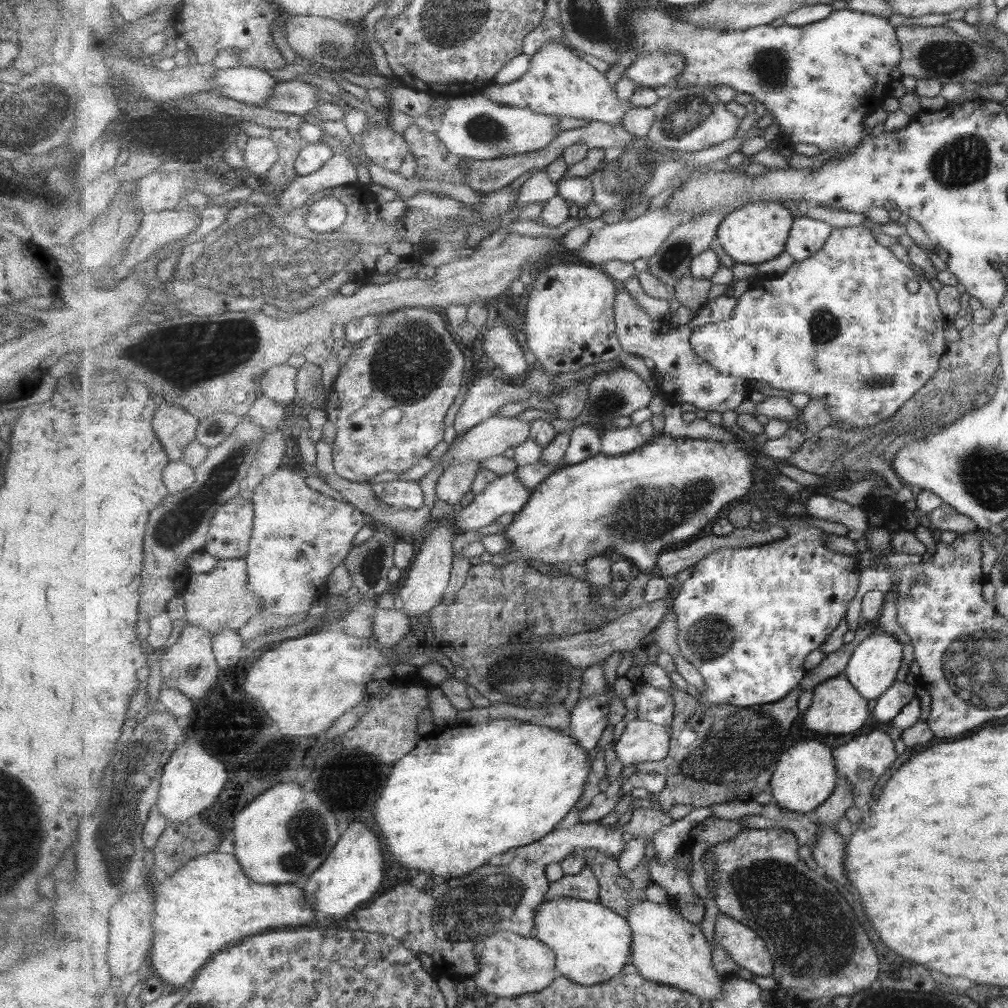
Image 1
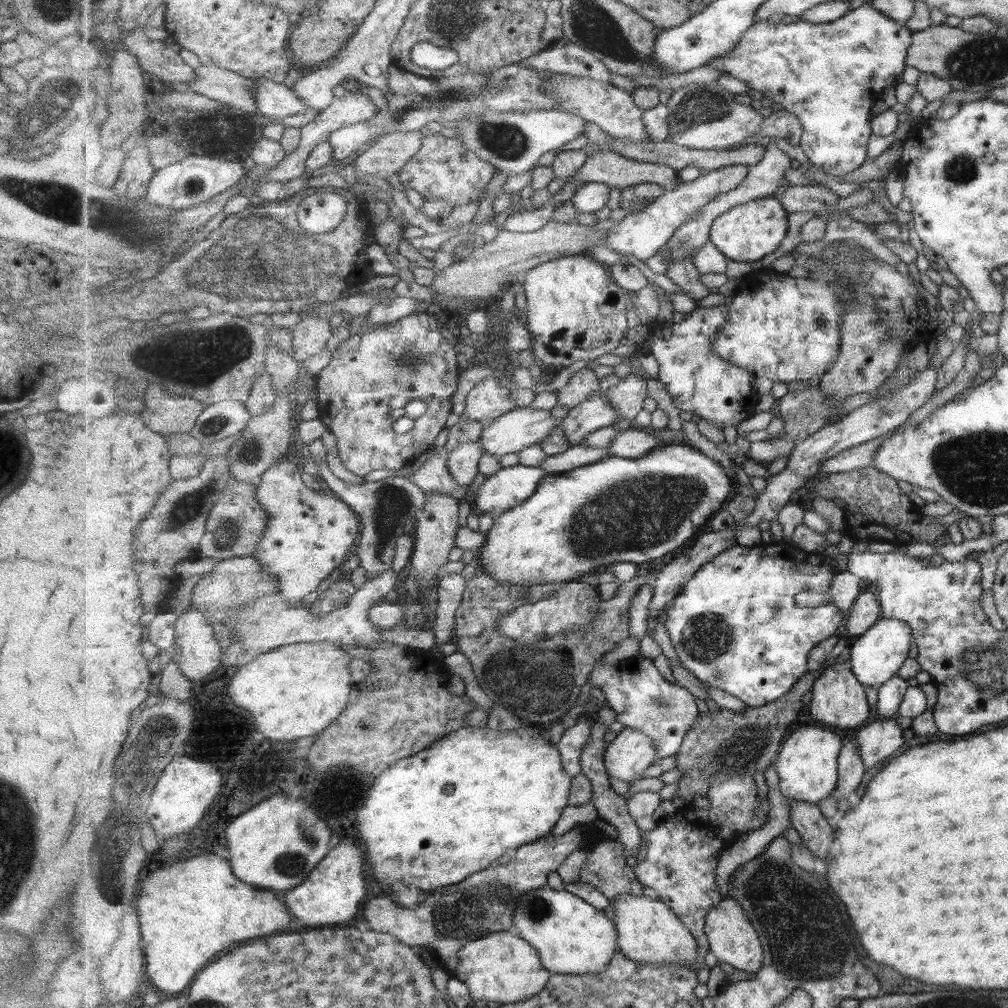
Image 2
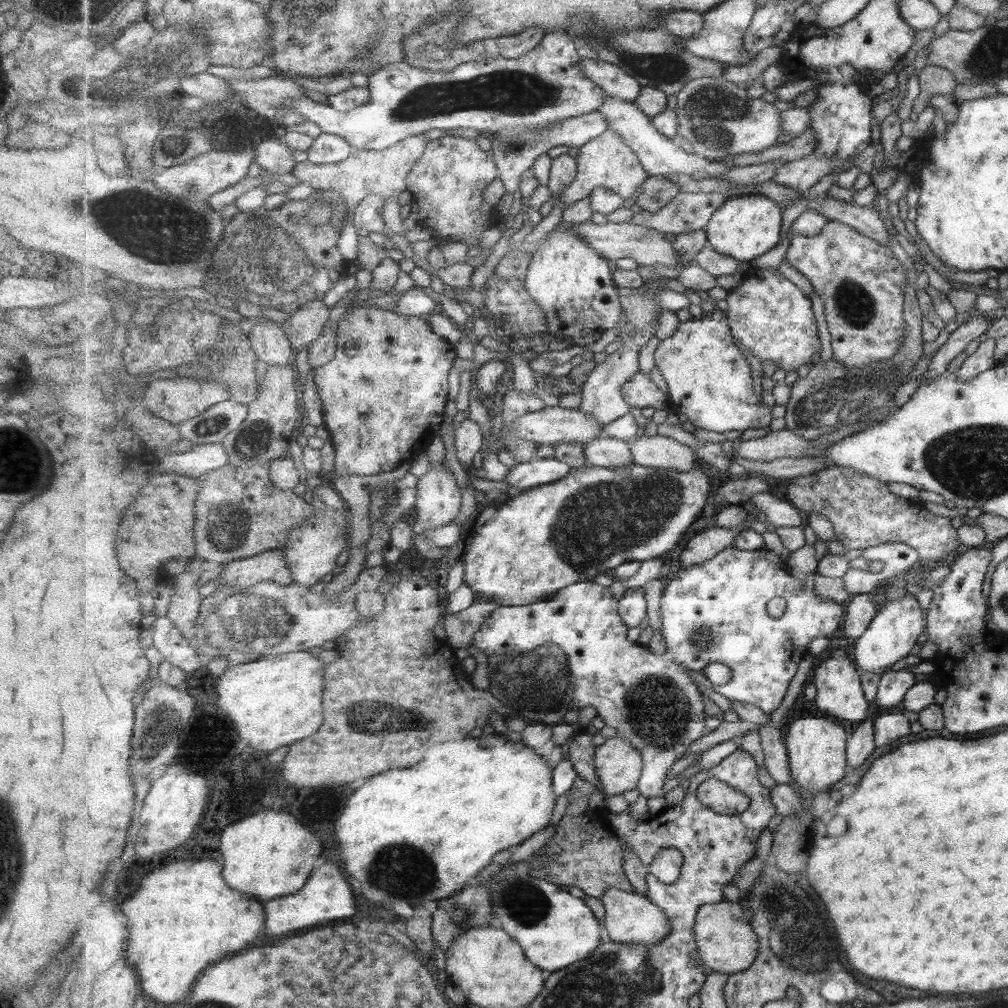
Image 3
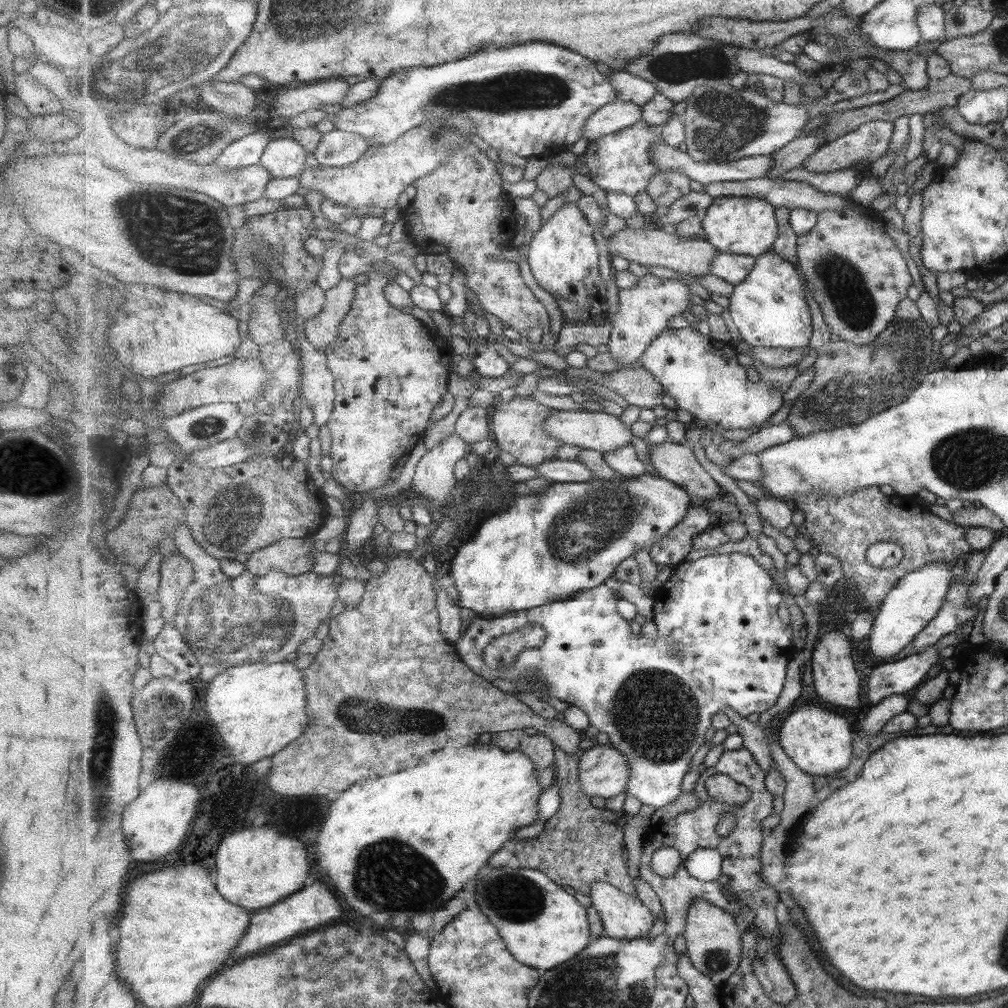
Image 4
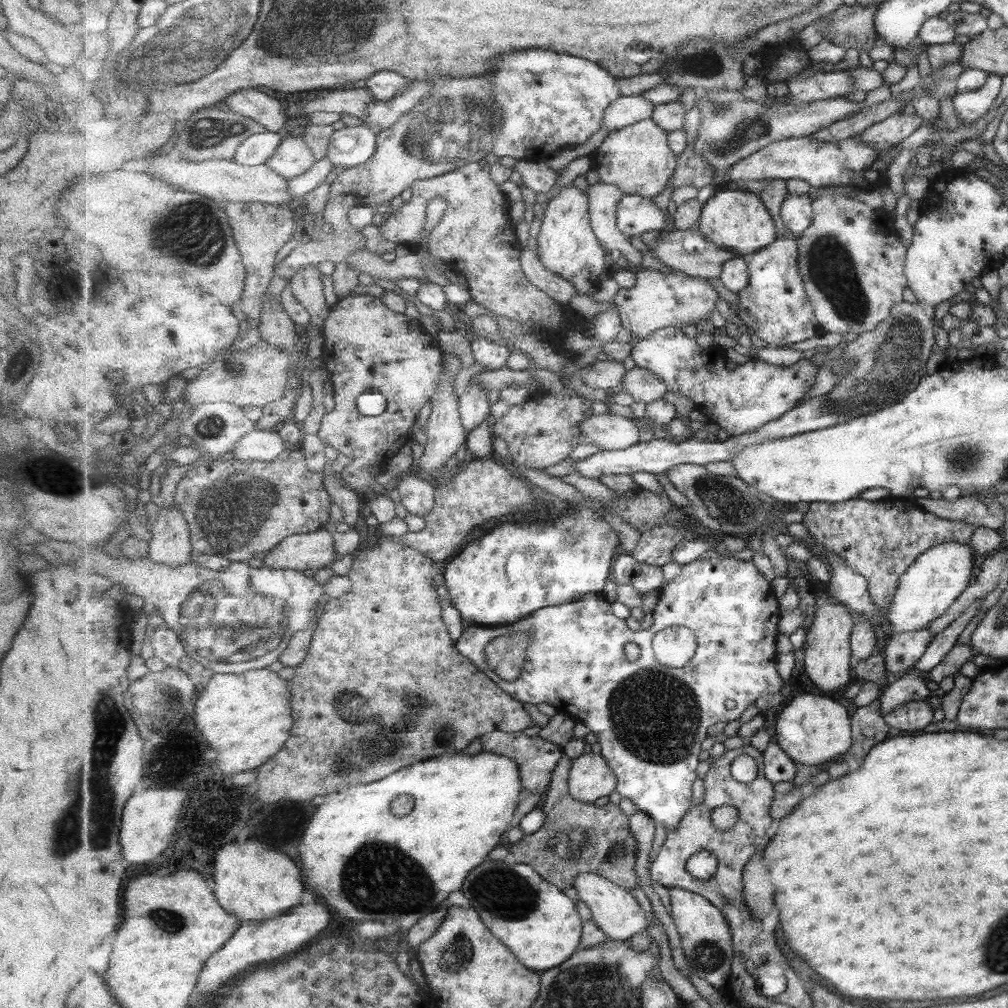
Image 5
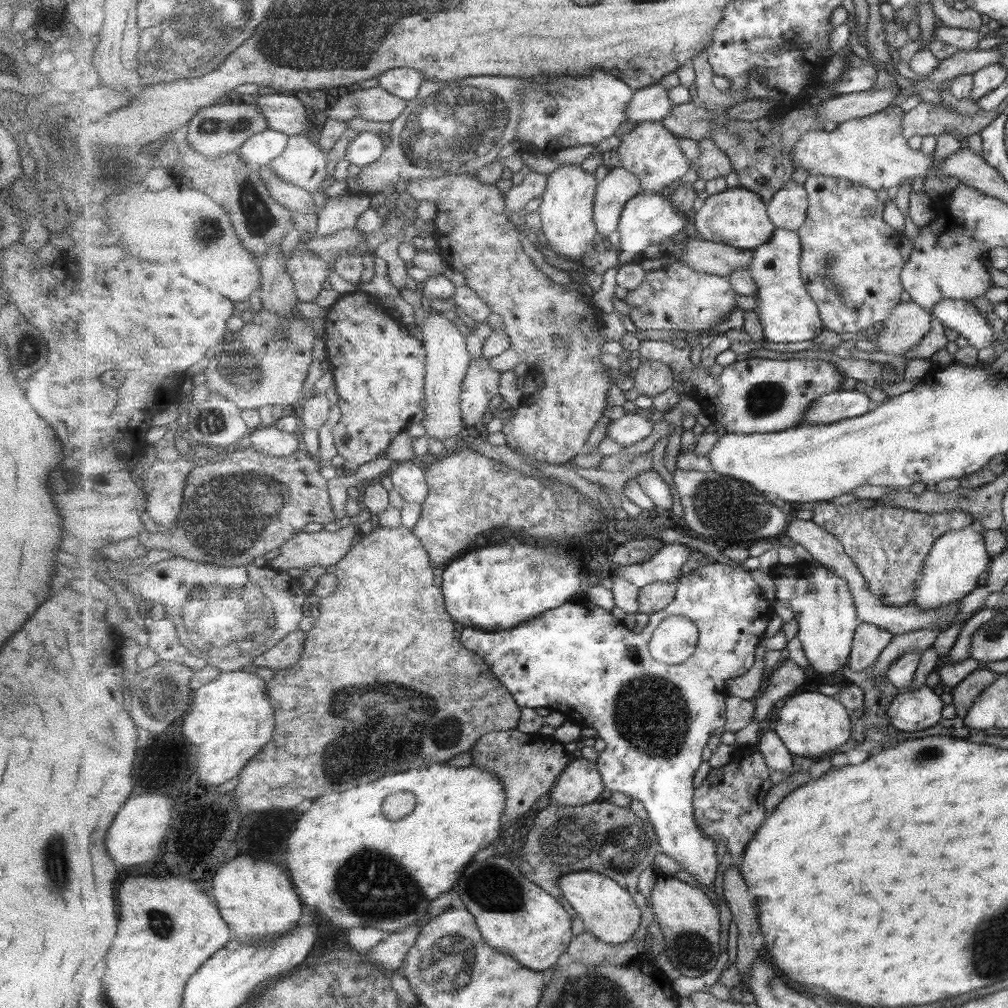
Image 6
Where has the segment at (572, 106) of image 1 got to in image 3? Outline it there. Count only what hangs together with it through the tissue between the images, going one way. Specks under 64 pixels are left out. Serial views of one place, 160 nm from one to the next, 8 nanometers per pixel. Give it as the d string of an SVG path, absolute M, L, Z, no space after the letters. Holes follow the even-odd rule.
M607 95L598 112L601 112L601 115L607 119L611 129L623 137L625 145L631 147L637 153L641 164L651 177L657 175L671 176L675 173L691 175L706 172L707 177L718 178L725 171L735 167L722 161L713 161L695 153L685 152L679 146L678 141L661 134L652 122L653 119L639 110L634 102L625 102L623 98L613 98L613 96Z

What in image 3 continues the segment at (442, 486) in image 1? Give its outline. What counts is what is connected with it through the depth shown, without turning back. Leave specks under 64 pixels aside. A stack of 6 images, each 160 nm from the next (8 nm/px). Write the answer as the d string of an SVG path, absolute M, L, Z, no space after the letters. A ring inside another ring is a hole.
M471 419L462 421L455 430L456 457L463 469L470 469L474 464L475 457L483 446L483 432L481 428Z

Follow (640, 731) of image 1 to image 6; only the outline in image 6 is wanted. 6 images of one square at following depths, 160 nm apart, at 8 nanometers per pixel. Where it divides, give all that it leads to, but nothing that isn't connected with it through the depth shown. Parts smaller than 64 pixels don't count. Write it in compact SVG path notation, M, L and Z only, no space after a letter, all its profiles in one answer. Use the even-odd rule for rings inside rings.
M575 756L549 794L549 805L588 805L601 799L605 787L597 760Z

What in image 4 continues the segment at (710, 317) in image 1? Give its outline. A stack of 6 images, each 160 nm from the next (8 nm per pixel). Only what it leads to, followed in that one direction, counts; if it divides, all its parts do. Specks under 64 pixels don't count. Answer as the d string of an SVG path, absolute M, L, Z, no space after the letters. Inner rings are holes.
M693 325L685 328L666 329L657 335L657 340L647 348L645 354L641 354L642 368L648 370L657 379L657 382L665 388L675 402L675 405L685 412L689 412L693 419L700 424L717 424L725 430L737 430L737 428L755 428L761 426L783 406L783 392L776 382L770 382L765 378L757 382L751 382L749 372L745 366L739 364L739 353L731 346L731 343L715 340L709 336L703 336L694 329Z

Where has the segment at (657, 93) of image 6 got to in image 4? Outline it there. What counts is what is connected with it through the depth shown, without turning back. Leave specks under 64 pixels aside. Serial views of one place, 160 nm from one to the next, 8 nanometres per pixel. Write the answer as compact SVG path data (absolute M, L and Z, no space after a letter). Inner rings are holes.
M615 101L607 104L601 110L597 110L587 122L585 122L585 134L583 137L589 142L601 139L603 136L620 132L630 128L643 118L643 106L633 102Z

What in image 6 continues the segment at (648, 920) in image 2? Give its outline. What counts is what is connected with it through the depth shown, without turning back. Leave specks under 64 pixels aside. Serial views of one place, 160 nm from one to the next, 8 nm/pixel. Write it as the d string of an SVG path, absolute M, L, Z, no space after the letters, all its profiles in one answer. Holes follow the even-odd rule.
M579 871L561 877L560 886L564 890L564 898L584 918L587 931L599 940L621 944L629 942L639 930L643 912L628 889L623 888L616 880L595 871Z

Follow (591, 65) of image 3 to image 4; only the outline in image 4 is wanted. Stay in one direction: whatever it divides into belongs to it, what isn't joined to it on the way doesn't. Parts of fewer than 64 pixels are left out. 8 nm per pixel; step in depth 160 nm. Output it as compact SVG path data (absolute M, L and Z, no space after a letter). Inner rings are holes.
M613 70L608 76L619 101L645 105L660 93L653 83L630 74L625 70Z

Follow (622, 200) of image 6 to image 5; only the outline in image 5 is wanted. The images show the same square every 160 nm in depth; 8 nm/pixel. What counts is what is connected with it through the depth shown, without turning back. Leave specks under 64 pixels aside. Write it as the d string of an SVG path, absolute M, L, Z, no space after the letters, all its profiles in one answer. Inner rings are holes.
M598 182L589 186L590 219L600 243L608 250L619 250L631 265L641 264L643 254L633 247L618 227L617 206L625 193L614 184Z

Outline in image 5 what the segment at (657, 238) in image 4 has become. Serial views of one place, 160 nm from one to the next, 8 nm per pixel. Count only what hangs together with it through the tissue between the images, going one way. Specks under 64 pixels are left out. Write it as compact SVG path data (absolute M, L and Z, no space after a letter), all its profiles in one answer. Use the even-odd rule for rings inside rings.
M676 230L654 242L651 246L654 257L675 271L709 279L719 277L728 260L743 257L717 246L714 242L708 242L702 252L689 252L685 250L683 242L686 234L686 231Z

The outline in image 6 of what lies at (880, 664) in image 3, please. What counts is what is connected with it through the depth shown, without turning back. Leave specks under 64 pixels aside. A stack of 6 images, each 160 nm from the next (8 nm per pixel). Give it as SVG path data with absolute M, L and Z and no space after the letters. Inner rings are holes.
M973 522L970 526L959 529L953 532L945 533L941 536L941 540L936 540L936 543L929 548L929 554L925 556L923 568L919 570L919 575L914 580L914 587L912 588L913 600L910 604L919 607L919 609L939 609L939 607L947 607L947 605L960 602L965 596L977 587L977 576L982 572L987 572L988 566L991 562L991 557L985 549L985 540L981 537L981 529Z

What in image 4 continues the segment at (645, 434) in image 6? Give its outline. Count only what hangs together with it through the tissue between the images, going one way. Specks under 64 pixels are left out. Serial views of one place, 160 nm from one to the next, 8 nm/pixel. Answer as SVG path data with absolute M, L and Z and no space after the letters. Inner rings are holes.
M558 410L544 422L545 432L563 444L572 444L579 448L606 452L629 445L633 440L631 430L627 428L620 417L610 415L602 411L588 412L585 410Z

